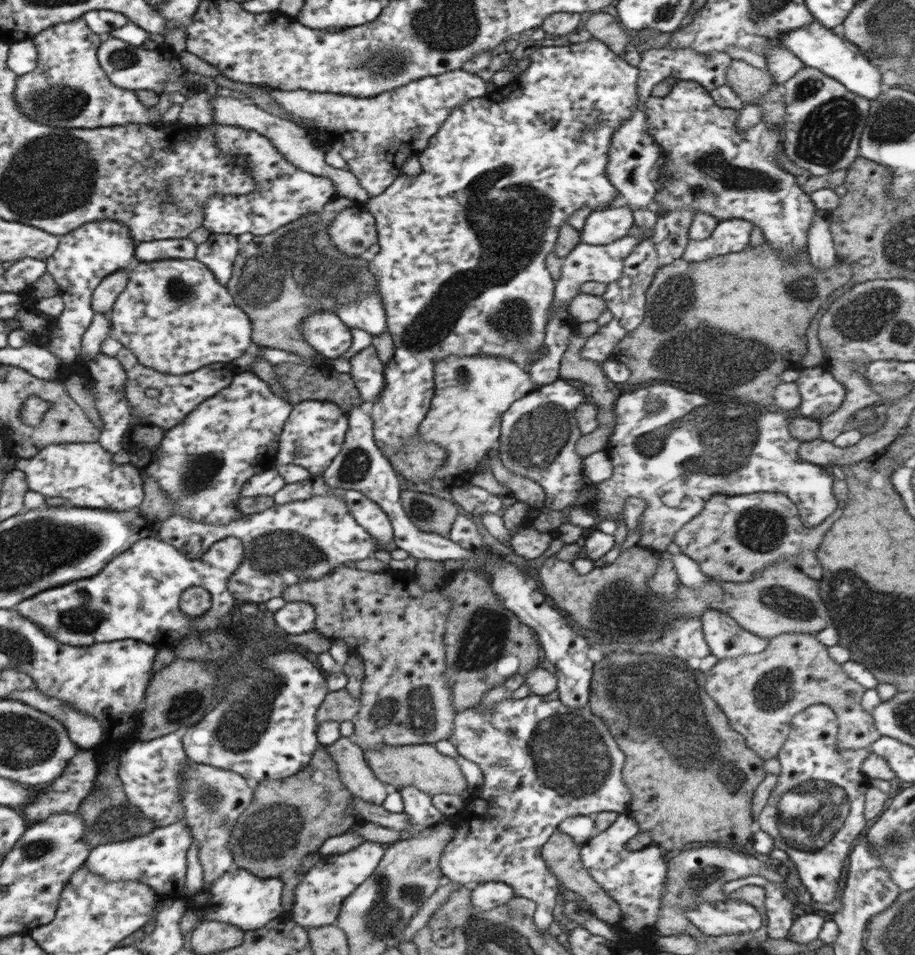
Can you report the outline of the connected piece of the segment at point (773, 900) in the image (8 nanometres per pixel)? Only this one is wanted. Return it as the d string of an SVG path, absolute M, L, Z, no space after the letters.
M747 878L732 880L724 883L722 890L725 894L732 894L740 887L746 885L759 886L765 892L765 904L768 916L768 936L774 939L786 939L792 927L792 910L794 902L788 898L788 887L780 883L773 883L763 878Z

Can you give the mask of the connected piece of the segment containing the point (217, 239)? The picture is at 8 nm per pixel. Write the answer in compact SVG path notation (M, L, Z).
M211 234L206 241L197 246L195 260L202 261L220 284L225 285L231 278L240 244L234 235Z

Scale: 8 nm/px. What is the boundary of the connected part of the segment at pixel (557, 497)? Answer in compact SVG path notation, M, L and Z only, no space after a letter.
M558 378L550 384L538 386L523 398L514 401L502 415L498 450L502 464L510 472L516 472L520 476L526 476L538 482L546 494L544 506L553 511L564 512L566 508L579 504L580 492L589 485L582 472L583 458L576 453L576 444L582 434L575 414L577 408L584 403L584 399L584 394L572 386L569 379Z

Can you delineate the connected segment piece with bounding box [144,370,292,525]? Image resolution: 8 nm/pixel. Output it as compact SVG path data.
M250 370L238 373L230 386L198 404L183 422L164 431L158 450L160 456L152 452L150 463L144 467L144 471L153 476L160 489L172 499L174 514L218 525L228 524L244 515L236 508L236 499L241 496L248 479L274 468L278 438L292 410L290 402L276 397L269 387L267 381L260 380Z

